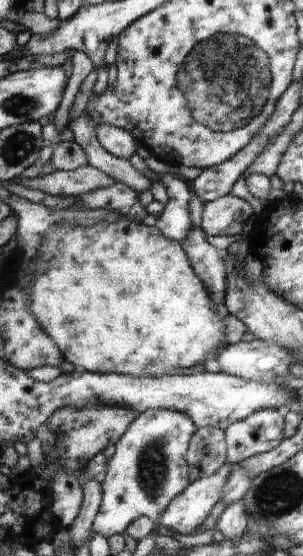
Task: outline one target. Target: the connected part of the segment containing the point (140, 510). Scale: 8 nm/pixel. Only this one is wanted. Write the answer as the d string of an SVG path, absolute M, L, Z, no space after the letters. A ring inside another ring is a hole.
M148 409L140 414L131 423L128 431L120 437L115 445L115 453L108 461L108 471L102 484L102 501L98 513L93 521L92 533L100 533L109 538L126 531L126 527L138 517L148 517L158 522L160 515L166 511L170 501L181 491L184 491L191 481L188 479L188 453L189 441L196 427L186 413L176 409Z

